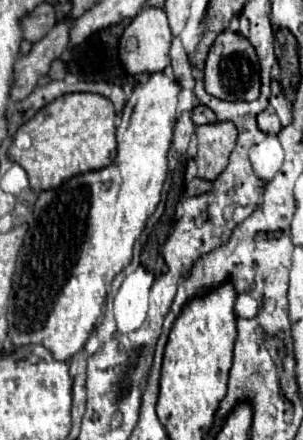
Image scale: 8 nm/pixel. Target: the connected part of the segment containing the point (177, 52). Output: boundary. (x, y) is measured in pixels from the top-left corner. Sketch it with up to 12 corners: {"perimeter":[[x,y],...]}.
{"perimeter":[[172,37],[171,65],[165,73],[183,89],[193,90],[195,79],[179,37]]}

